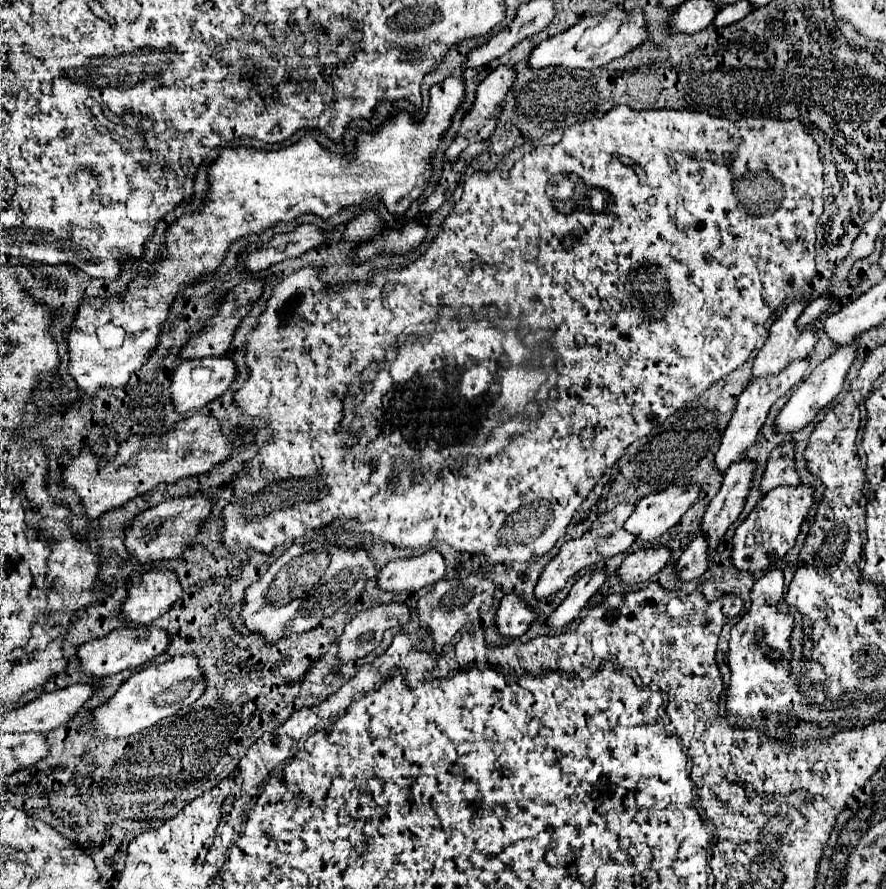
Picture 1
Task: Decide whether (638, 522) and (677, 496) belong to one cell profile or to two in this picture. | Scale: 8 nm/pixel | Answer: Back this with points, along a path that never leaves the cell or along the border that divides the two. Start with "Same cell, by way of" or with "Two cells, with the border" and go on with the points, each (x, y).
Same cell, by way of (658, 509)

